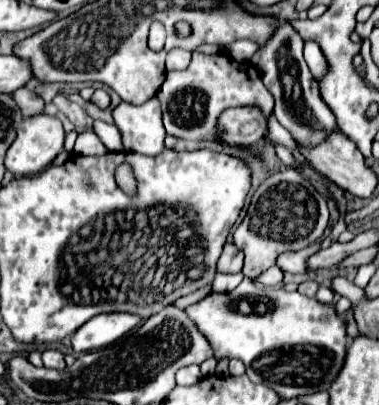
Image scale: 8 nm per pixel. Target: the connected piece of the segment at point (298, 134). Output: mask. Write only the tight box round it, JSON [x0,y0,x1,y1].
[251,24,337,146]

